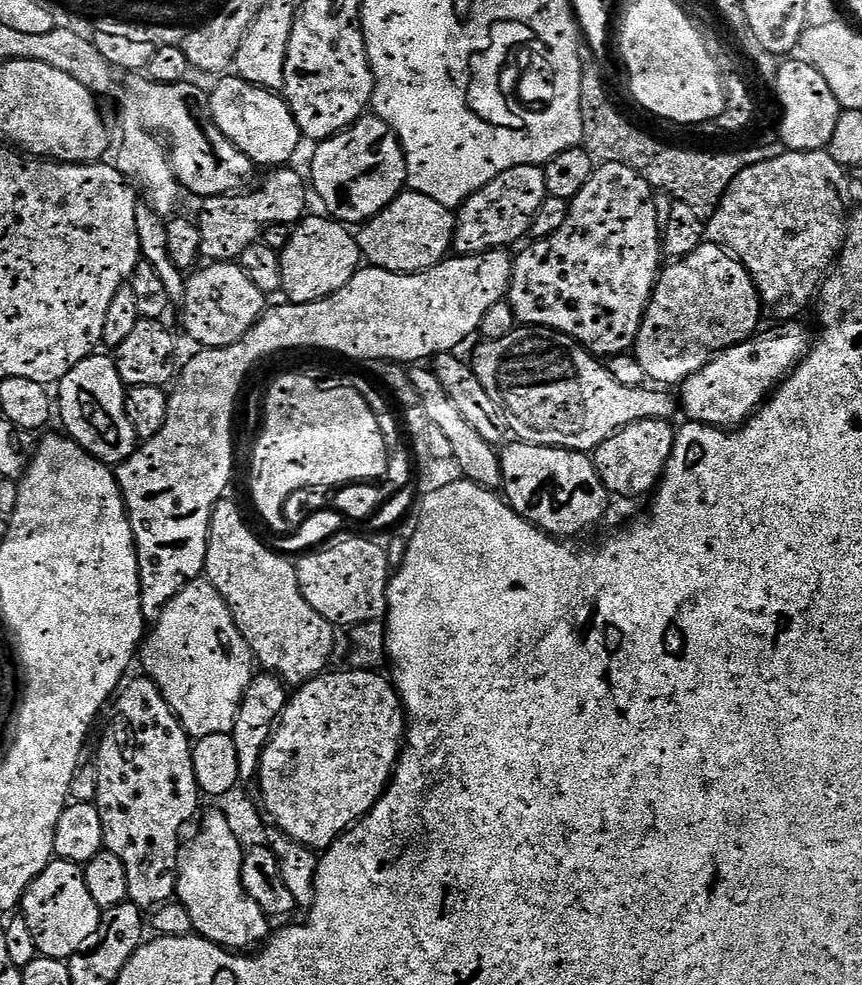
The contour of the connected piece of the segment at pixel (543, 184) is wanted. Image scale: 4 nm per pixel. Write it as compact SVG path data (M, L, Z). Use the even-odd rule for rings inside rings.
M541 165L514 166L494 182L490 182L481 192L475 192L458 209L458 223L454 248L459 255L471 256L477 252L494 252L507 249L508 244L516 244L532 230L534 218L549 195L547 174Z

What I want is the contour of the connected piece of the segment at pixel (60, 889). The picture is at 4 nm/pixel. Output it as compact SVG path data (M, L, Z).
M53 859L34 878L22 901L22 918L30 926L30 934L34 934L37 953L66 961L92 941L100 925L101 911L94 898L90 898L90 890L86 890L81 865L58 859Z

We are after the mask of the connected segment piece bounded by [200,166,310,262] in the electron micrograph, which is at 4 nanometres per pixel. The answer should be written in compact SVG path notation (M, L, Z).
M280 166L262 183L247 194L215 196L210 200L212 216L220 224L225 224L224 232L200 233L200 255L208 262L236 262L240 259L240 249L257 243L265 229L275 224L295 225L308 212L307 194L309 185L305 177L299 176L289 166Z

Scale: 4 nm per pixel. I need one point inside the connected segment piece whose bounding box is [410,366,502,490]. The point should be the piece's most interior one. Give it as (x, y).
(480, 460)

